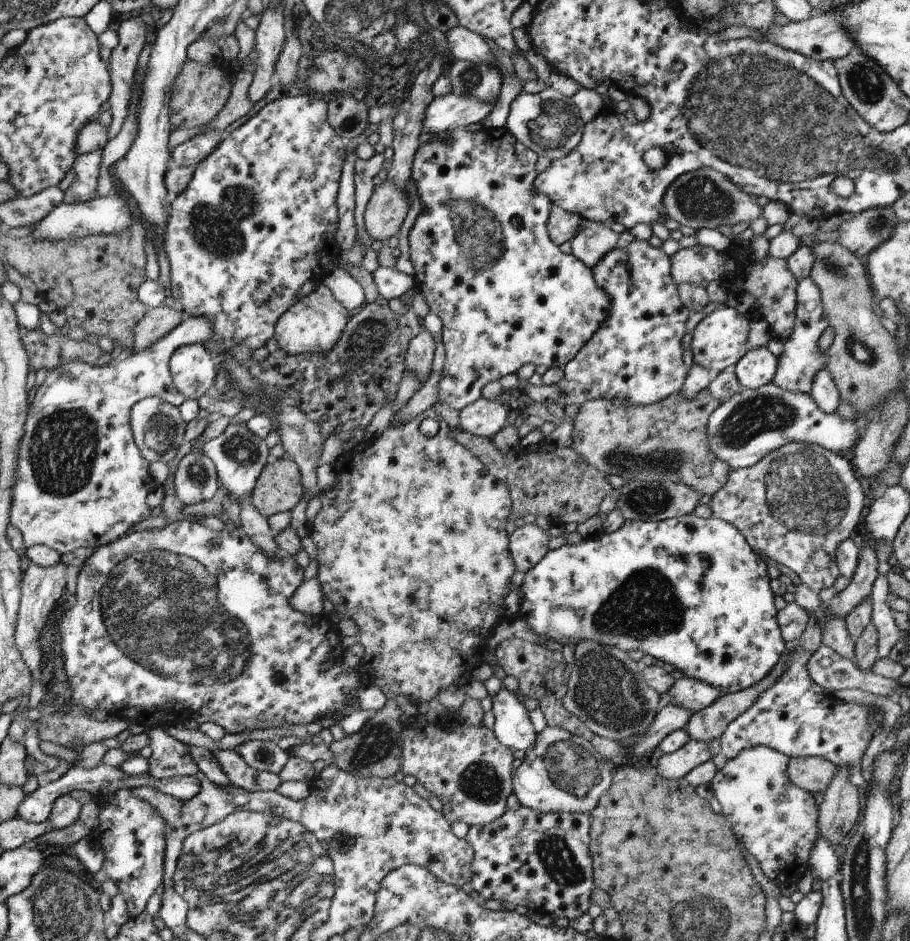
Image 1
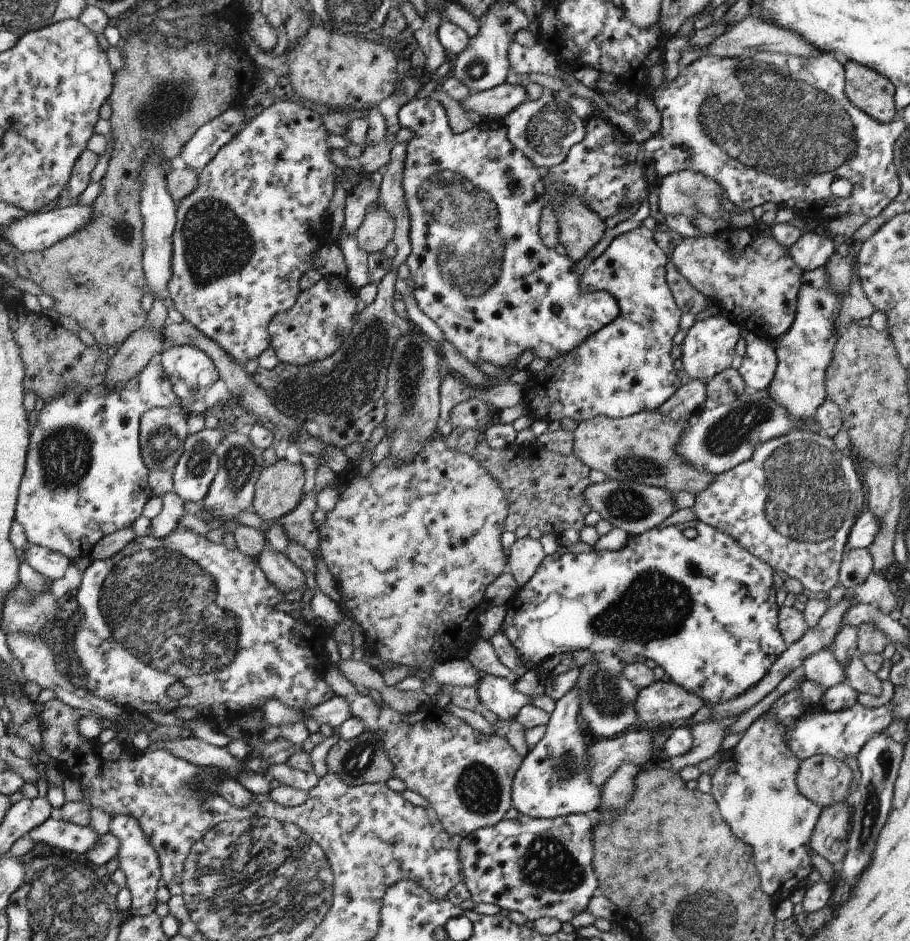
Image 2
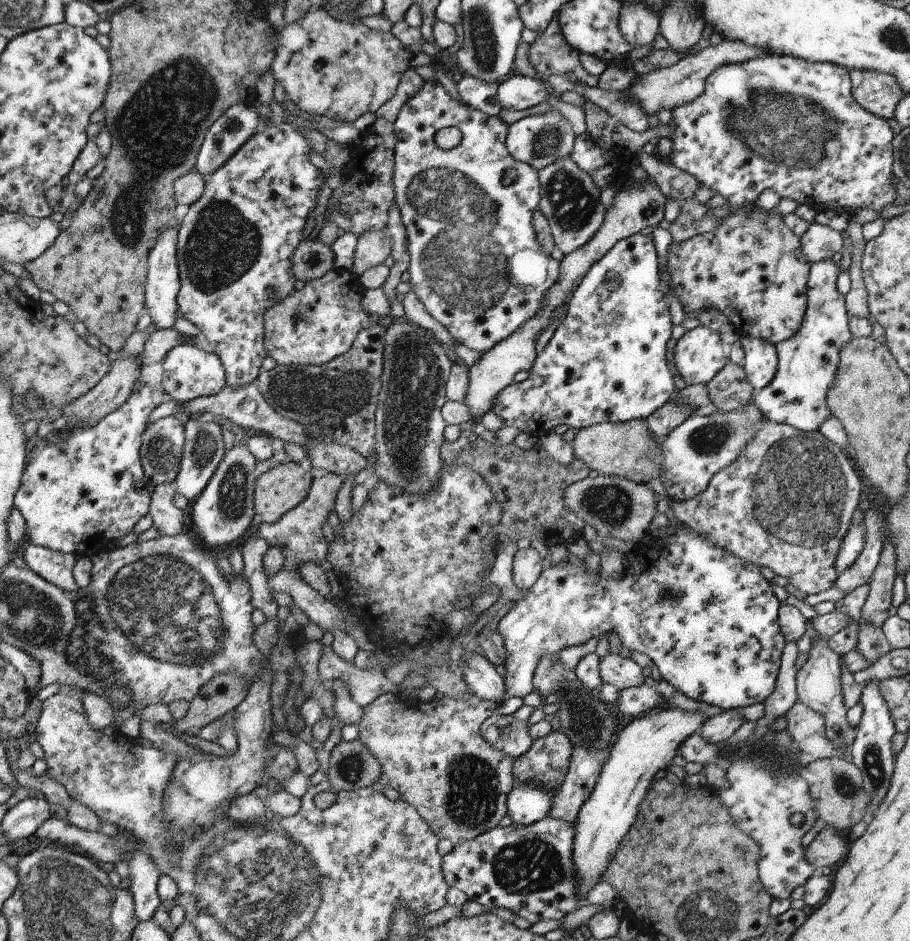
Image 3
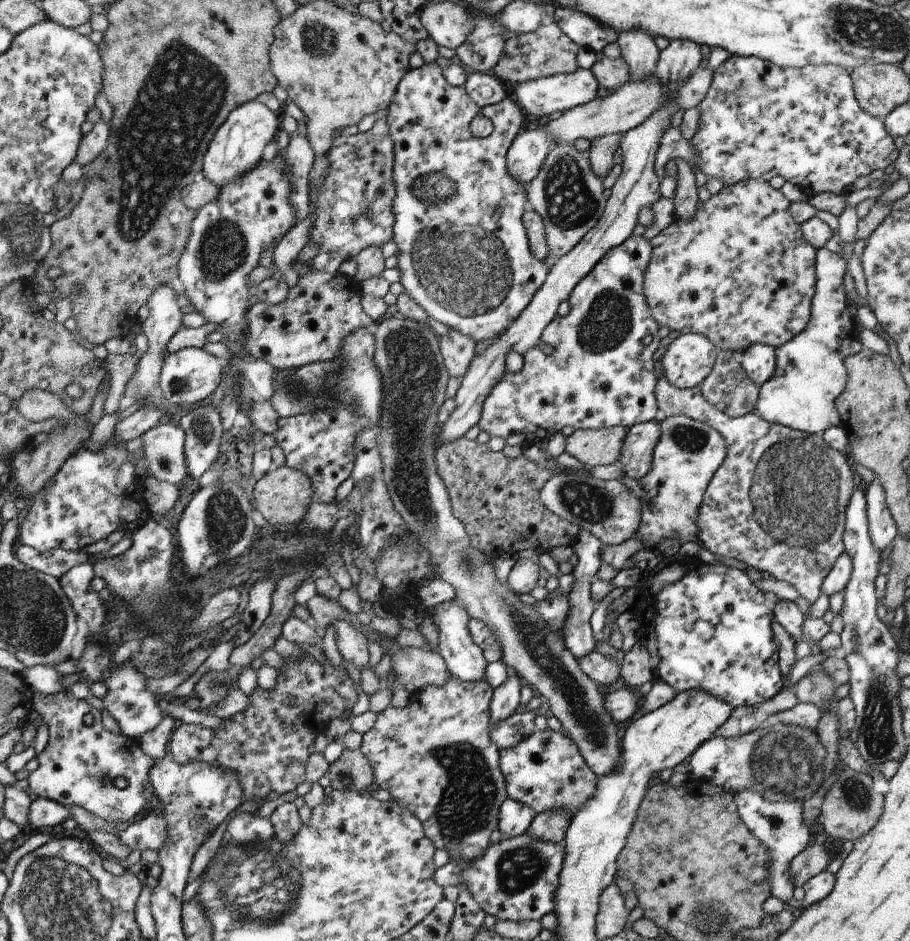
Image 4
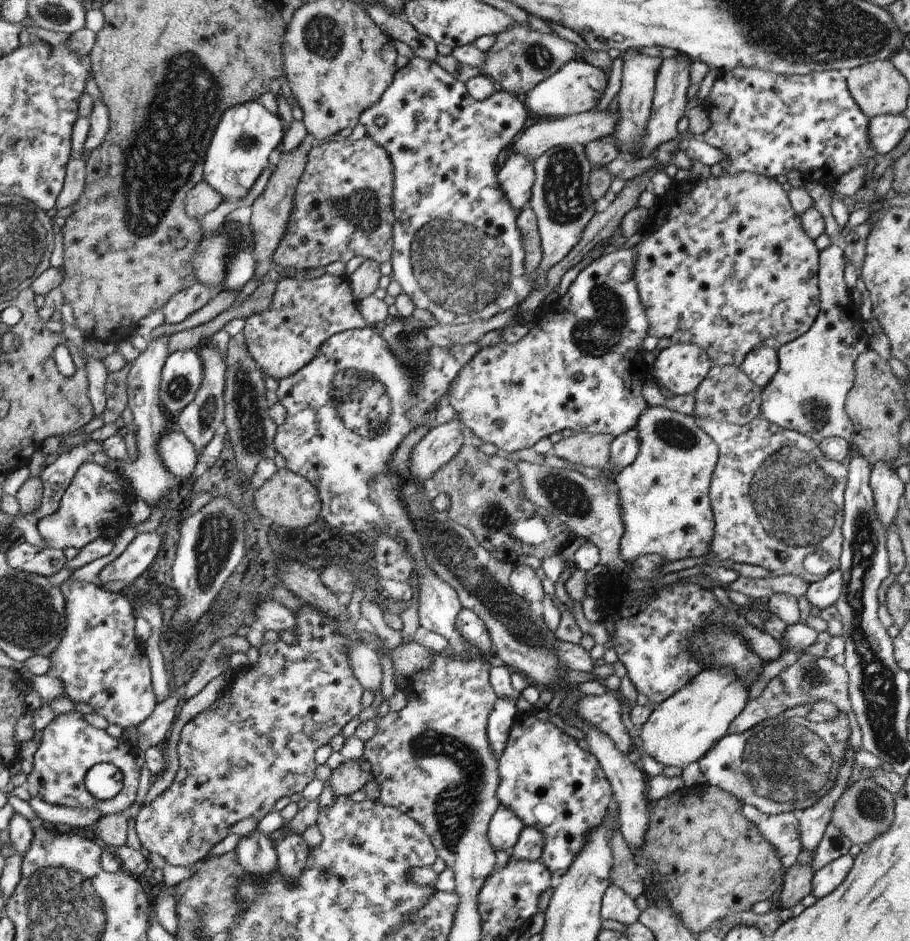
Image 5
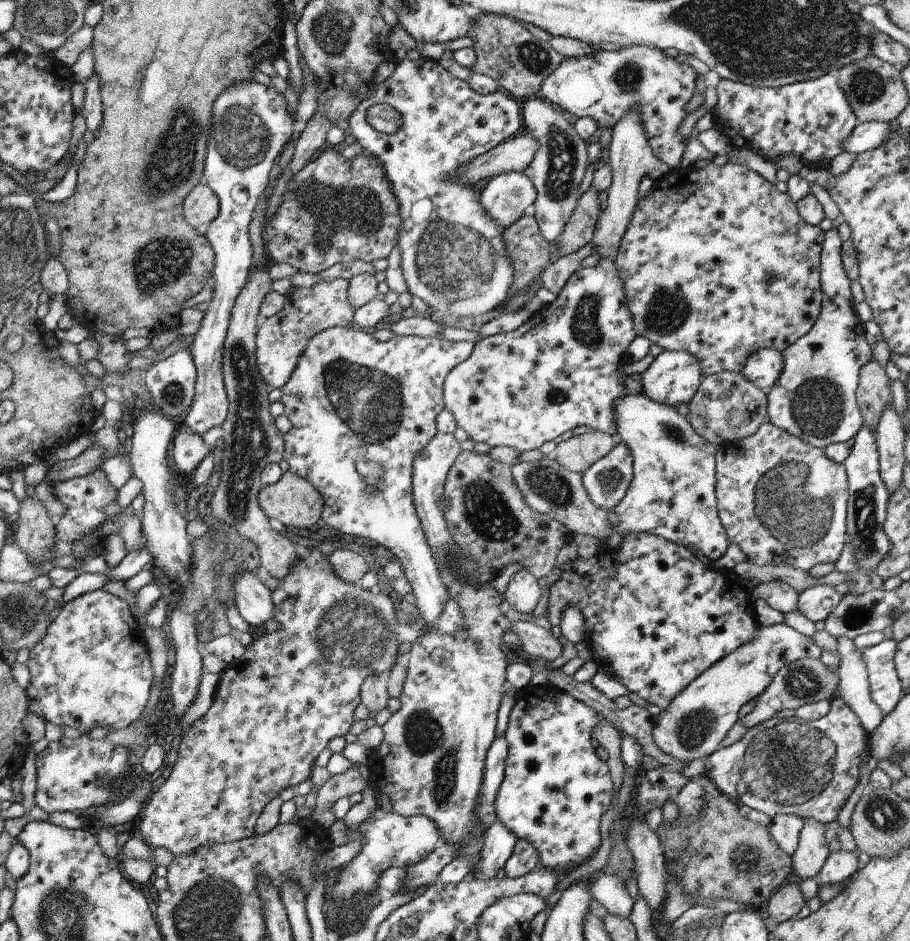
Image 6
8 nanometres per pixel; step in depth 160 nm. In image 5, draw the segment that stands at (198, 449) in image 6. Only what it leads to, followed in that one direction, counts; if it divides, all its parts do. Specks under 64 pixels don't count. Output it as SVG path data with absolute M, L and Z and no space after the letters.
M172 432L160 437L157 446L159 455L176 481L189 477L196 466L198 452L192 443L183 432Z

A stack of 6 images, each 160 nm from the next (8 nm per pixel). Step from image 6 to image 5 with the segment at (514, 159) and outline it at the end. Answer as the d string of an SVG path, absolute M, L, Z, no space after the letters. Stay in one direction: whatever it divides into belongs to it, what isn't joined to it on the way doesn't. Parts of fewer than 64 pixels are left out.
M594 109L579 115L566 115L557 120L544 120L544 122L532 124L532 126L522 132L522 136L519 136L517 142L514 143L513 154L521 154L536 160L552 147L561 144L580 143L586 145L602 138L602 136L612 135L616 130L617 124L620 123L620 117L617 116L618 112L610 116L607 110L602 112L595 111Z

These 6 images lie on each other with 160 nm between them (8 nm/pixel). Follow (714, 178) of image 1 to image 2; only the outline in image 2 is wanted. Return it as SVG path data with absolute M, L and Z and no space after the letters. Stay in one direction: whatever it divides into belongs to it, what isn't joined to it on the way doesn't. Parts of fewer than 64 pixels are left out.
M693 170L673 172L658 182L659 211L664 216L681 214L690 220L697 214L718 216L722 187L711 178Z

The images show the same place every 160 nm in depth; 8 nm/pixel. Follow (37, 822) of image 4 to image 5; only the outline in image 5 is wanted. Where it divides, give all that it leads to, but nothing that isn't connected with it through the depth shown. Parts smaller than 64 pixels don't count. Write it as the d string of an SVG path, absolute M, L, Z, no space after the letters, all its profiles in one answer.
M36 796L31 797L29 803L40 822L50 822L66 830L96 824L104 816L98 809L75 809L66 805L53 805Z

